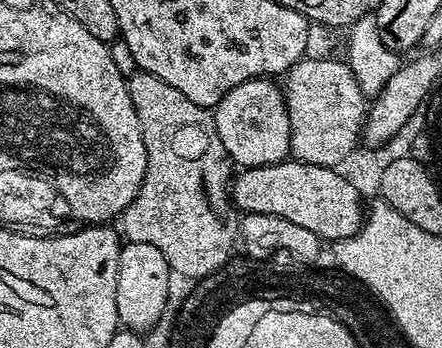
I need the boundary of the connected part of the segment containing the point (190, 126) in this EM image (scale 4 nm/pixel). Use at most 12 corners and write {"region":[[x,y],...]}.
{"region":[[126,82],[146,174],[123,211],[182,277],[235,256],[240,213],[213,112]]}

